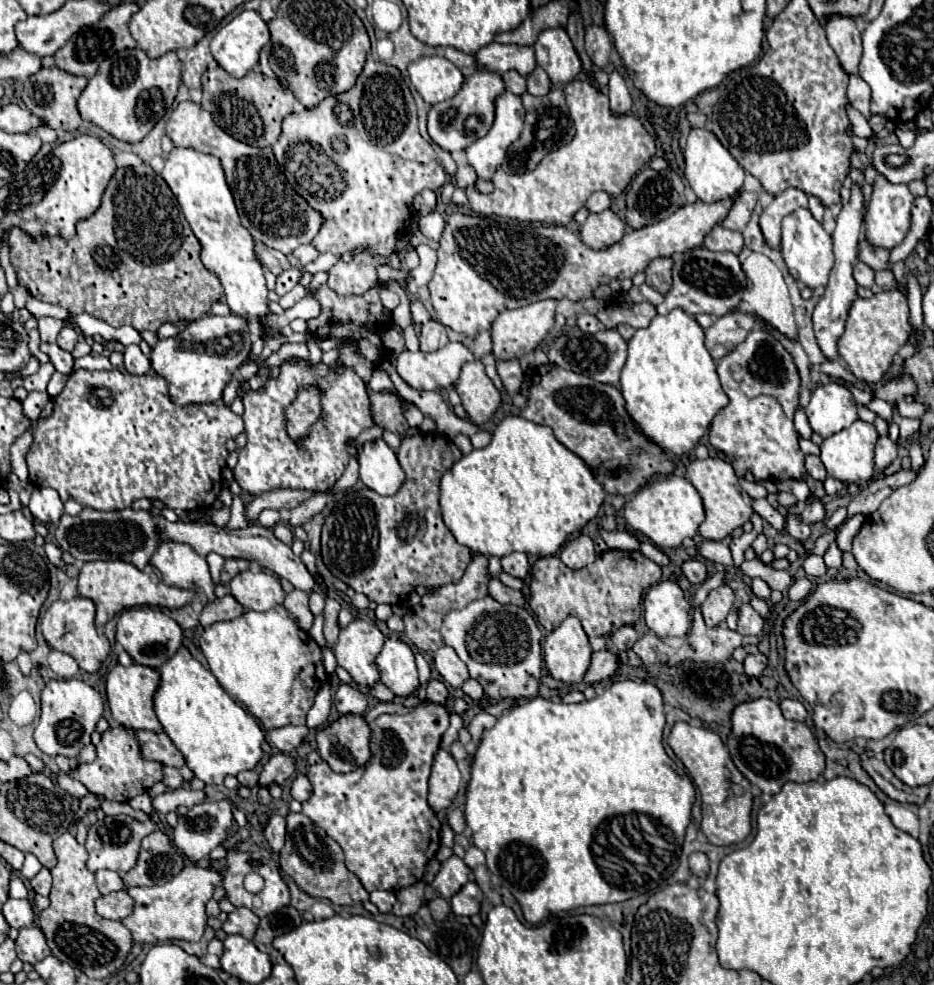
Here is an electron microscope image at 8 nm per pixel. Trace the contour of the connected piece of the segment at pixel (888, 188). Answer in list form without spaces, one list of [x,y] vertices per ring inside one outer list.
[[[877,176],[873,184],[873,194],[867,206],[865,214],[865,238],[875,246],[875,248],[885,248],[893,250],[903,242],[911,228],[911,204],[913,204],[913,194],[909,192],[907,184],[891,184],[885,176]]]

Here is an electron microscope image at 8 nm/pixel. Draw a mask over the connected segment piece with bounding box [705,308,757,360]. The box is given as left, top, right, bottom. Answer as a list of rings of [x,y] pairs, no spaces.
[[[739,308],[727,312],[721,316],[711,328],[705,330],[705,346],[709,354],[719,360],[725,354],[729,354],[737,344],[745,340],[749,330],[753,330],[757,324],[757,318],[753,314],[741,312]]]

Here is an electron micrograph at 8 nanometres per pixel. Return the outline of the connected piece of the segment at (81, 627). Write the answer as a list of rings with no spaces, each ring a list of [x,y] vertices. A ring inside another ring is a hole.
[[[77,596],[69,602],[57,600],[47,608],[47,612],[41,620],[41,632],[43,632],[45,642],[53,650],[59,650],[59,652],[65,652],[65,654],[73,656],[81,670],[97,672],[101,662],[107,658],[111,646],[109,646],[109,640],[95,630],[93,620],[95,620],[95,604],[89,598]]]

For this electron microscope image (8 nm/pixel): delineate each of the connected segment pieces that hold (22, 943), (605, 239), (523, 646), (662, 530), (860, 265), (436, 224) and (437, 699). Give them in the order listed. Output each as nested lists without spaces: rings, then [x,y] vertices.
[[[37,926],[19,930],[19,936],[15,940],[15,950],[17,950],[17,958],[21,962],[29,962],[29,964],[37,964],[39,960],[43,960],[45,956],[51,954],[51,950],[45,942],[45,936]]]
[[[613,210],[589,214],[589,218],[581,226],[581,240],[593,250],[613,246],[623,238],[623,234],[625,234],[625,222]]]
[[[485,596],[461,610],[451,610],[443,620],[441,634],[445,644],[467,664],[469,676],[483,686],[489,698],[531,698],[537,694],[541,676],[541,630],[533,614],[525,608],[499,604],[491,596]]]
[[[667,476],[657,480],[637,494],[633,494],[623,508],[625,522],[631,530],[647,536],[659,548],[679,548],[685,538],[695,538],[699,534],[699,524],[705,520],[705,510],[699,492],[683,476]]]
[[[857,262],[855,264],[855,268],[853,268],[855,272],[855,280],[857,280],[857,284],[859,286],[865,286],[865,288],[871,288],[873,284],[875,284],[875,280],[873,280],[873,276],[875,276],[875,272],[865,264],[865,262]]]
[[[431,212],[431,214],[421,216],[418,224],[419,230],[431,240],[439,240],[441,232],[445,228],[445,220],[443,220],[443,216],[439,212]]]
[[[431,678],[429,684],[427,684],[427,700],[429,700],[429,702],[435,702],[435,704],[445,704],[447,698],[449,698],[447,686],[445,686],[441,680]]]

